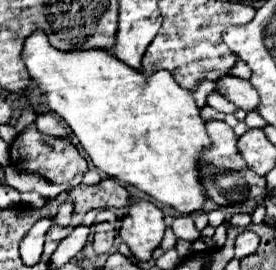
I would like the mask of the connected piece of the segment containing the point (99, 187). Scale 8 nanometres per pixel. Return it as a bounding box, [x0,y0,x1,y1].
[71,178,131,212]

